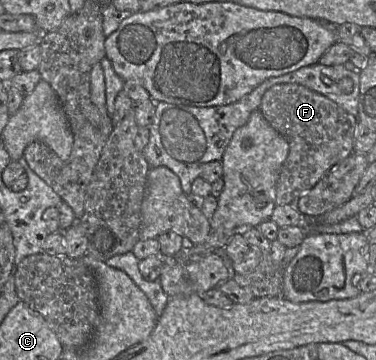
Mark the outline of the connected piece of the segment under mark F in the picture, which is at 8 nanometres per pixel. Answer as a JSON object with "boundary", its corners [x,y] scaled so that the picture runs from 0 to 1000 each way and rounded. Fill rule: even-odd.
{"boundary":[[[782,231],[718,244],[699,264],[691,306],[769,397],[769,425],[734,511],[734,567],[787,575],[806,531],[835,519],[883,461],[941,422],[941,372],[955,333],[867,267]]]}

